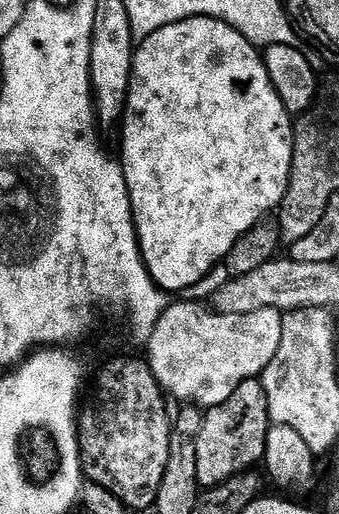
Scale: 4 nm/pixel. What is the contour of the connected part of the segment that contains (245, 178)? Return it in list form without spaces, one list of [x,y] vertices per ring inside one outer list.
[[[193,16],[180,23],[157,28],[137,45],[134,65],[130,71],[130,91],[126,94],[122,128],[122,173],[128,186],[130,209],[134,215],[134,229],[141,246],[142,261],[145,263],[155,284],[167,293],[197,287],[199,281],[207,278],[214,267],[230,253],[240,237],[267,219],[269,212],[277,213],[286,201],[292,174],[292,152],[295,121],[290,111],[280,102],[280,94],[272,86],[272,78],[266,69],[263,53],[248,38],[241,36],[235,28],[211,16]]]

